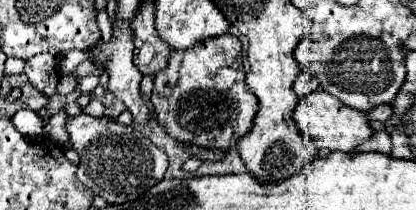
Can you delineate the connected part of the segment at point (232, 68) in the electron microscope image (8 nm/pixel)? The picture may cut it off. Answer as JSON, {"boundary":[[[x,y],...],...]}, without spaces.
{"boundary":[[[231,32],[205,40],[185,52],[171,52],[165,70],[155,74],[155,88],[151,94],[159,126],[175,140],[197,144],[203,148],[225,150],[237,144],[255,120],[259,102],[247,90],[243,48]]]}

